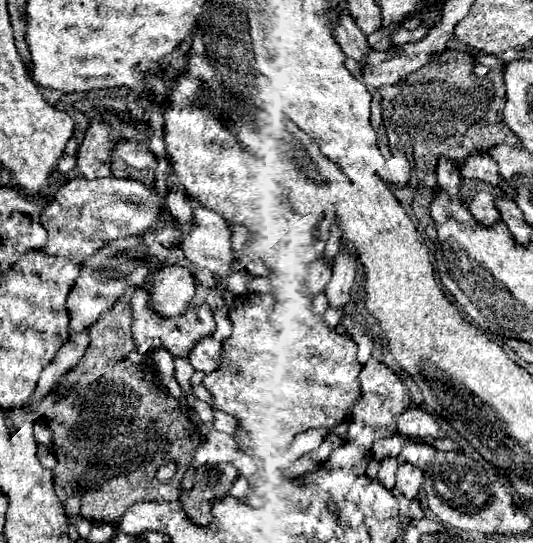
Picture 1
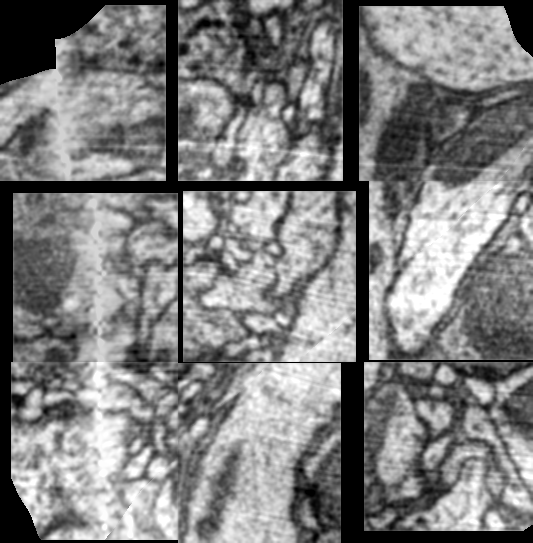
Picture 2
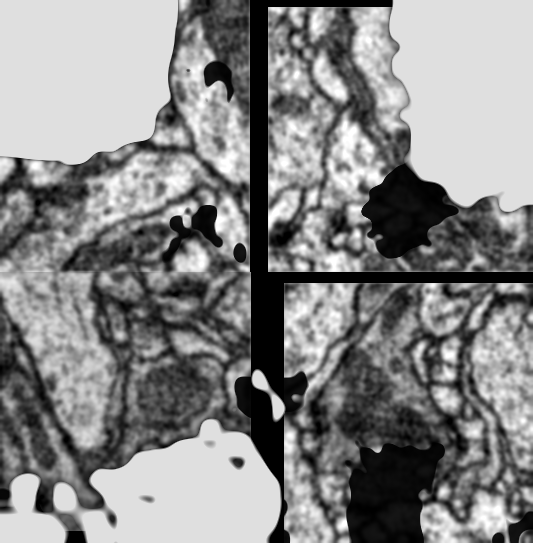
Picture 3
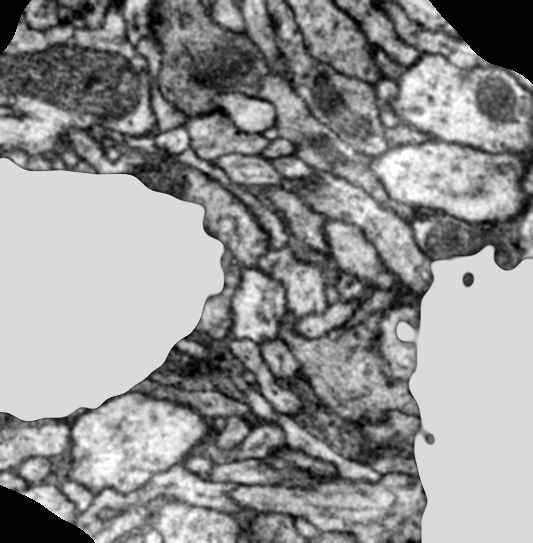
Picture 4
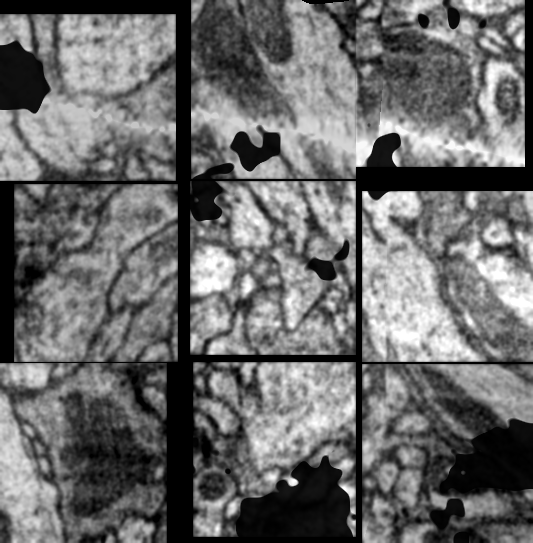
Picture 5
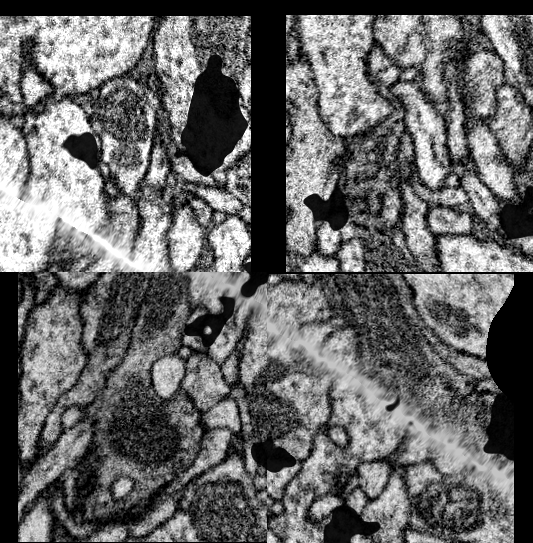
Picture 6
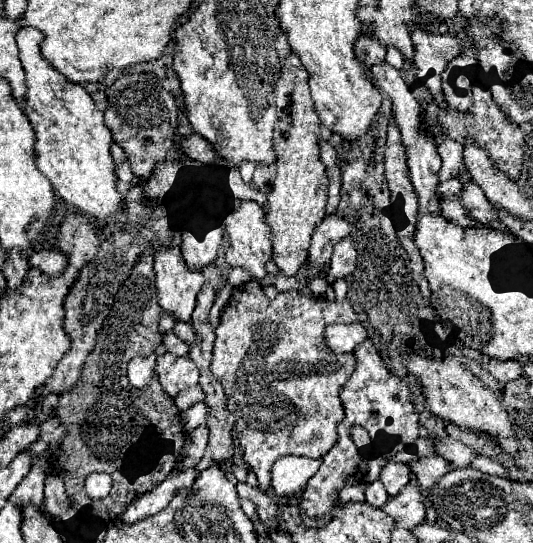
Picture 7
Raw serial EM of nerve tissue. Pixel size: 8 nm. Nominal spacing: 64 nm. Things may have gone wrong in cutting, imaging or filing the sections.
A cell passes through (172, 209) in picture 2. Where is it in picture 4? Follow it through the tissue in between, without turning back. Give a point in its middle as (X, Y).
(347, 245)

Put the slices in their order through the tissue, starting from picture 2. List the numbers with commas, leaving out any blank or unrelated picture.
2, 5, 1, 3, 7, 6, 4

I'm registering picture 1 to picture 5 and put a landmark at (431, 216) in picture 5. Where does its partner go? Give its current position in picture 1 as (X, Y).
(425, 198)

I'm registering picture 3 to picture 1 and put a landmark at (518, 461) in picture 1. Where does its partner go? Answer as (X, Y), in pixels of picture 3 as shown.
(489, 231)

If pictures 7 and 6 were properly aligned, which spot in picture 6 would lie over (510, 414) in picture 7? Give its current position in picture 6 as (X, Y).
(483, 413)

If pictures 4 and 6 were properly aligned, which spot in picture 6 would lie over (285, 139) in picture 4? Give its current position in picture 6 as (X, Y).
(176, 335)

